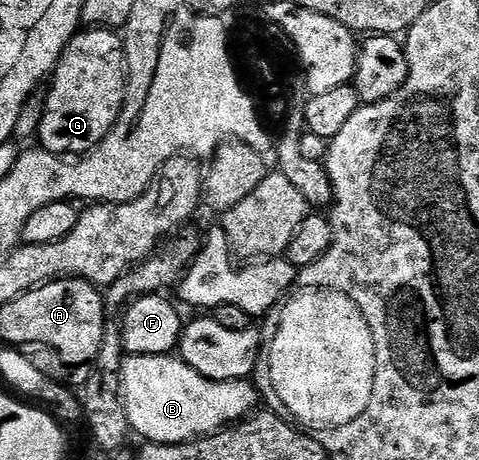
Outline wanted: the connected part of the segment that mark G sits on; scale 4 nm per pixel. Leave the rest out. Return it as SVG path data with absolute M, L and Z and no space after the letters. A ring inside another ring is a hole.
M111 28L80 29L69 40L67 47L63 49L63 54L49 79L45 120L41 120L41 128L37 135L38 145L51 154L60 156L86 156L90 154L103 143L105 136L109 136L109 132L117 124L126 99L127 54L123 50L122 37Z

